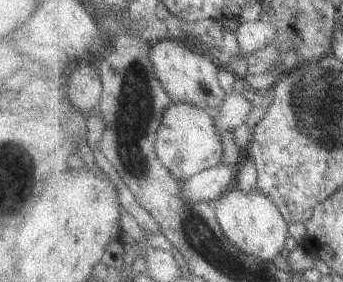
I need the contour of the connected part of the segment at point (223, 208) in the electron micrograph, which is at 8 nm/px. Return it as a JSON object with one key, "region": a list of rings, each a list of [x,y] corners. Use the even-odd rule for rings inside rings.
{"region":[[[236,185],[216,201],[216,206],[220,225],[230,241],[244,253],[254,255],[266,263],[274,263],[275,259],[284,255],[286,249],[284,245],[290,237],[288,231],[290,223],[270,195],[258,191],[258,188],[249,192],[242,191],[242,188]]]}

